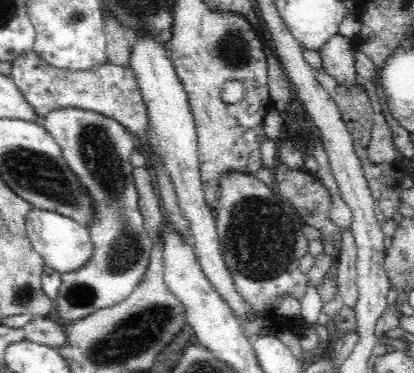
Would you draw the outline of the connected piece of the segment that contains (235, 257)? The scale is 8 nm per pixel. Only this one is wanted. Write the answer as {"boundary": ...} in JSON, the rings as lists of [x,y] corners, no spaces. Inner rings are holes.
{"boundary":[[[228,172],[221,176],[219,181],[218,205],[214,212],[217,218],[220,251],[223,252],[224,262],[232,274],[235,291],[247,301],[254,314],[253,318],[259,316],[266,319],[267,315],[263,315],[263,308],[270,303],[272,297],[279,298],[284,293],[298,297],[300,301],[303,297],[307,278],[302,275],[299,267],[300,260],[309,252],[308,240],[302,234],[303,221],[290,203],[282,200],[274,189],[270,189],[254,174]]]}

